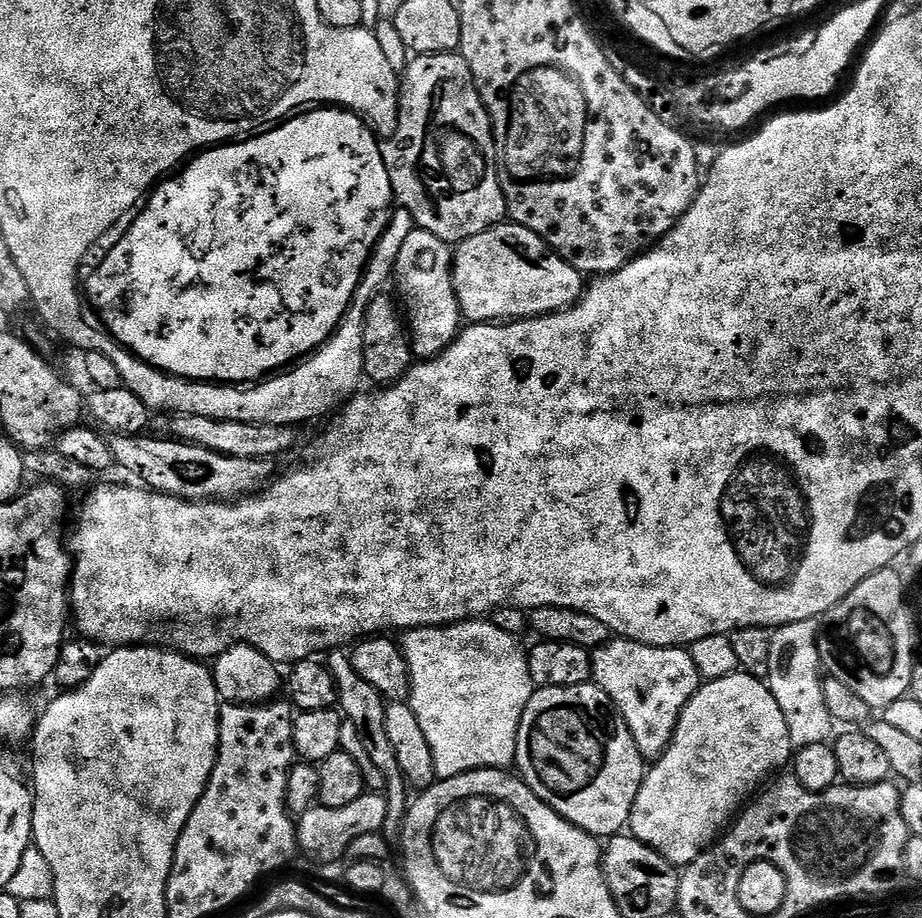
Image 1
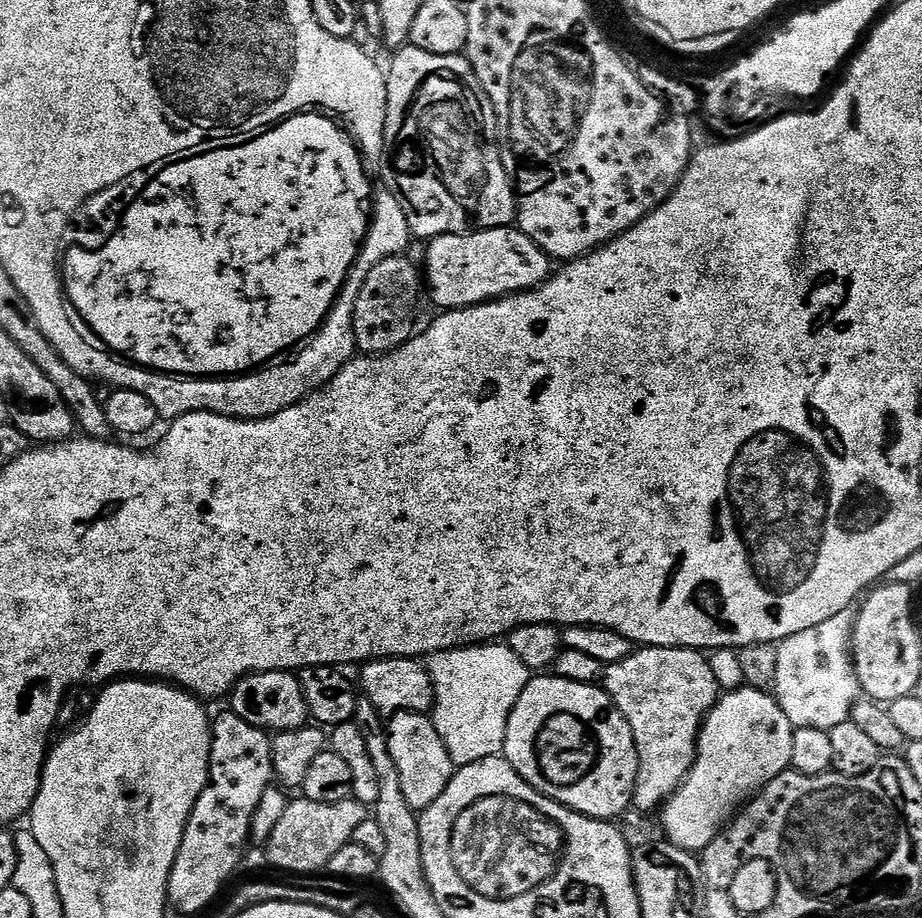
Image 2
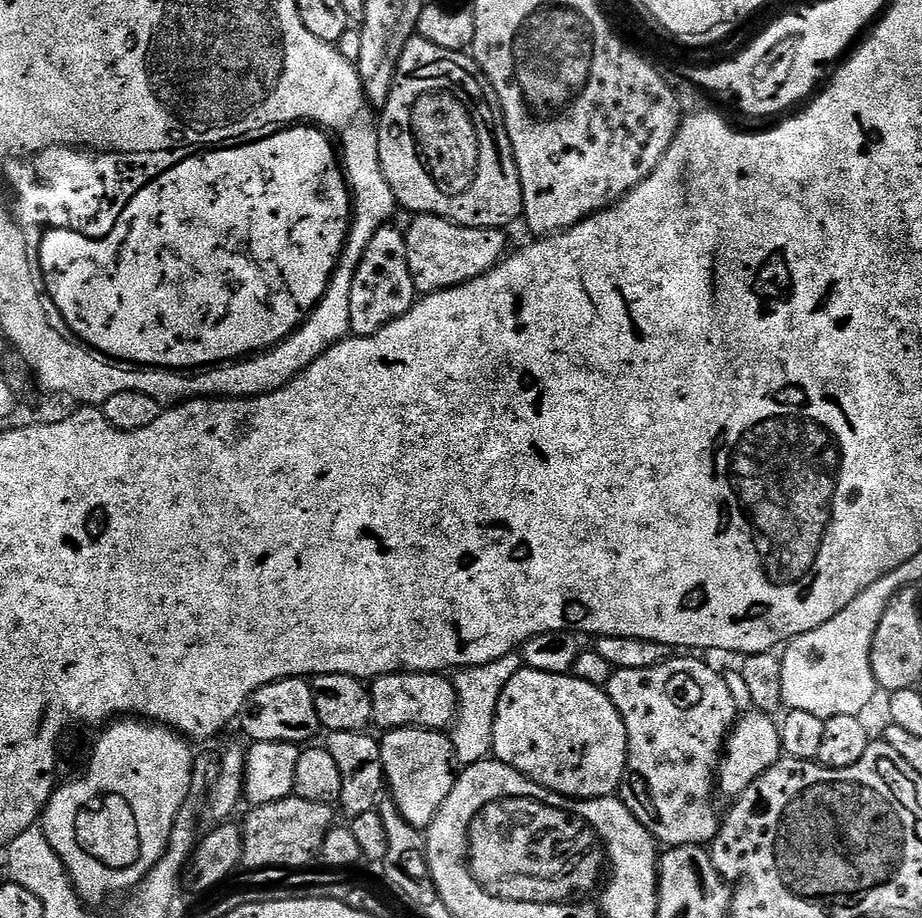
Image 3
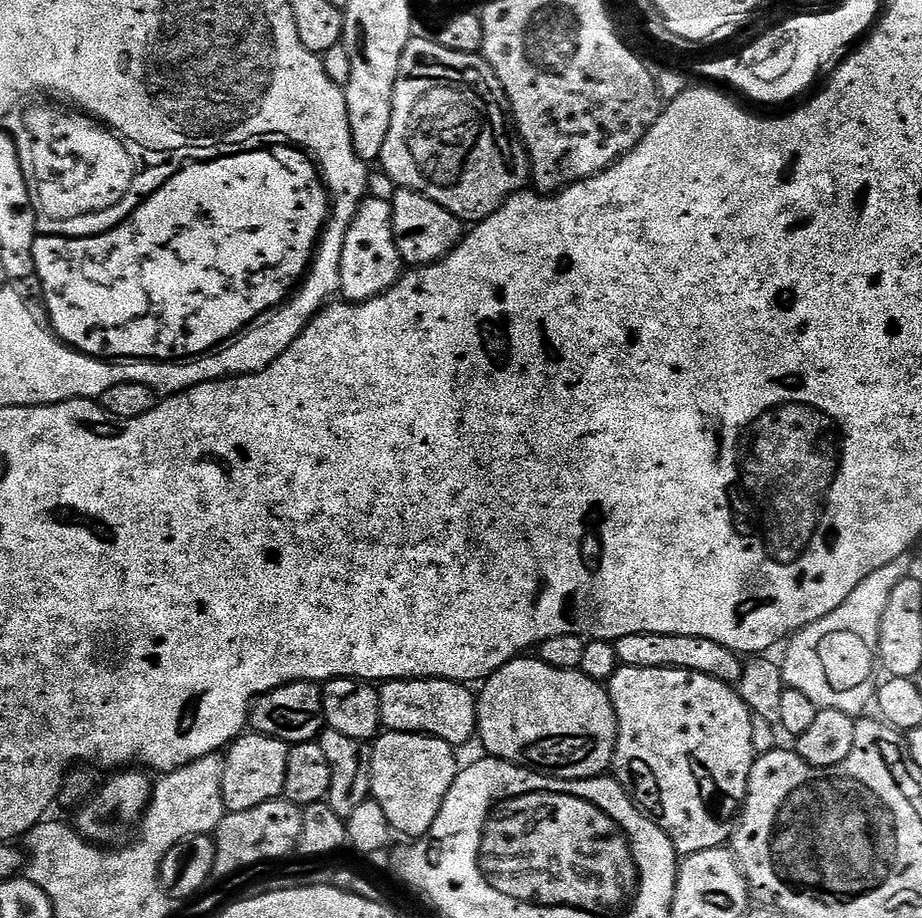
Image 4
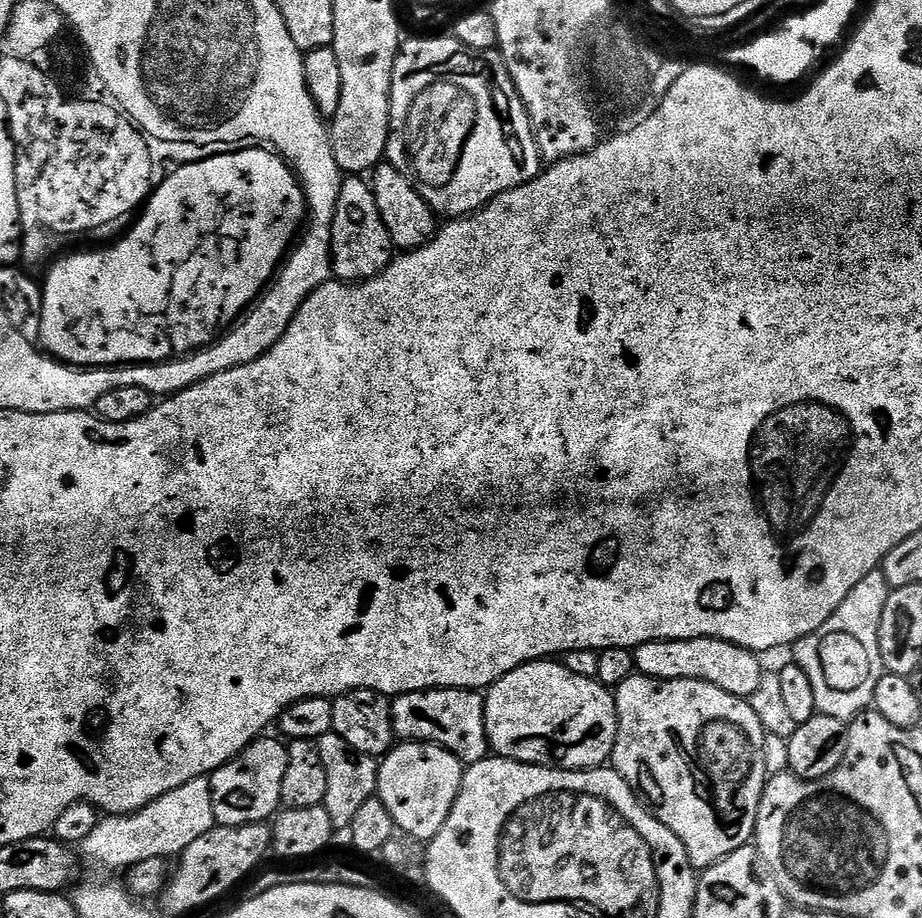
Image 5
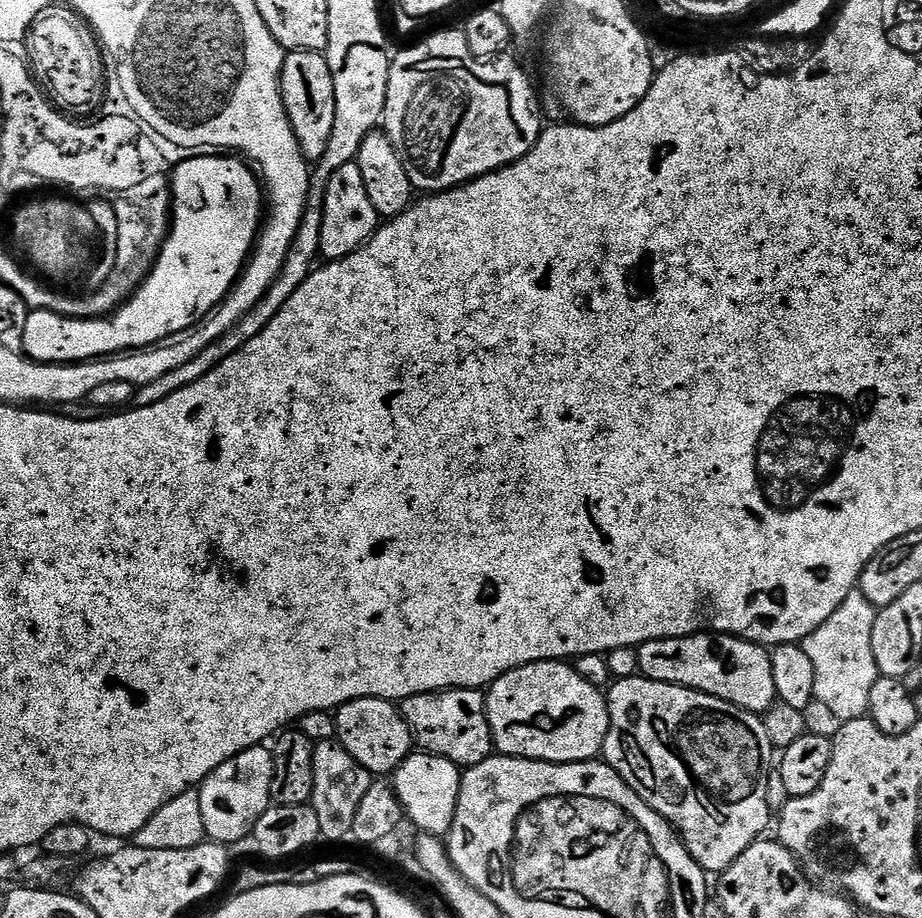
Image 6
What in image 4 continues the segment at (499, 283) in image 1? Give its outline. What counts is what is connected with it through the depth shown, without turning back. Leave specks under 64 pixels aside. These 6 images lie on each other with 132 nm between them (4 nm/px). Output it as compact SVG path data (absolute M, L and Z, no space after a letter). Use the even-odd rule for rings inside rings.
M397 187L395 191L396 196L391 197L394 238L398 246L398 254L404 259L405 265L412 268L424 268L428 264L436 264L439 260L443 260L445 256L448 256L455 248L459 247L466 235L466 228L459 218L454 214L450 214L450 210L438 206L438 202L434 202L423 196L422 193L409 188Z

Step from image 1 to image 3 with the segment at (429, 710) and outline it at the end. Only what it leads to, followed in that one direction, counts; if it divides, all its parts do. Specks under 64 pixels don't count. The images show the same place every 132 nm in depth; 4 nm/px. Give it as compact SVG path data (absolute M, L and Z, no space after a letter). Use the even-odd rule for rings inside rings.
M513 654L498 658L486 666L461 668L455 673L456 718L450 728L450 739L457 765L477 764L479 760L487 760L492 756L498 698L502 698L502 690L506 682L510 682L510 678L518 674L520 667L522 667L521 657Z

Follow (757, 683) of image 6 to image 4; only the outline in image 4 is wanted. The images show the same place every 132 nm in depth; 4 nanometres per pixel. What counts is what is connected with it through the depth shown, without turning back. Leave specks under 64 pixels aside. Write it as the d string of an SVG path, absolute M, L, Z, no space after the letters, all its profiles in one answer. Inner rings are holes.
M632 634L615 641L616 653L625 668L681 668L710 678L718 678L723 684L739 685L744 674L744 664L737 653L718 642L706 638L690 638L674 634Z

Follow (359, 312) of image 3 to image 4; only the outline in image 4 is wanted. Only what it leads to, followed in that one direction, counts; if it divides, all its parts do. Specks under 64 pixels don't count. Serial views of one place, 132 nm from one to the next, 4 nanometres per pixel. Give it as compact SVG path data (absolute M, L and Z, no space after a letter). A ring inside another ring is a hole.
M369 195L358 210L350 230L346 234L346 246L342 248L342 274L339 295L350 304L365 304L368 300L389 292L404 275L406 265L398 254L394 238L394 218L391 199L383 200Z

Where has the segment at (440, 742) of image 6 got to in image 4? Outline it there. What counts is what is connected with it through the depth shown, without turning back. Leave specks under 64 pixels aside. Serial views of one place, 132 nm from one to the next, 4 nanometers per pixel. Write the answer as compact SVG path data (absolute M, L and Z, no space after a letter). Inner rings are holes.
M386 680L379 685L380 722L389 732L433 736L453 746L468 744L477 735L475 691L453 680Z

